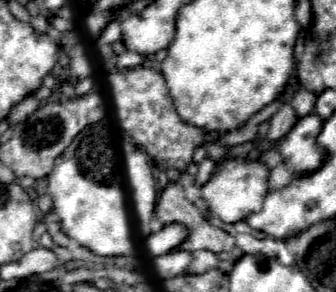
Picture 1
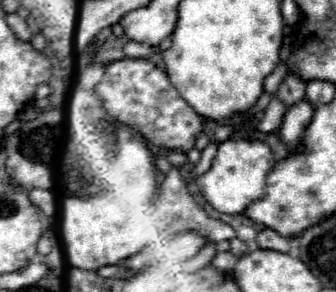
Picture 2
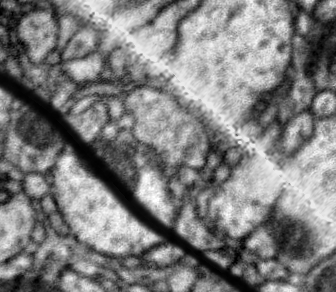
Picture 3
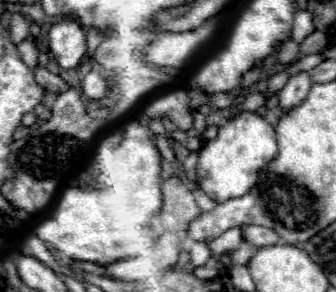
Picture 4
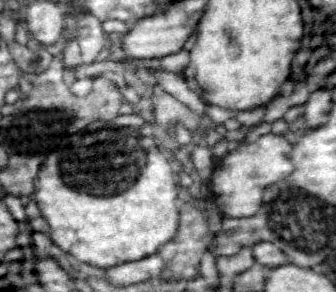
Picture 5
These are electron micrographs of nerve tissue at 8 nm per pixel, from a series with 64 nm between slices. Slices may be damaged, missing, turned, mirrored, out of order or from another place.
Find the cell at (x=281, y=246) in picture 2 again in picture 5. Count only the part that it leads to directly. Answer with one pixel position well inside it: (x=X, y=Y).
(x=264, y=253)

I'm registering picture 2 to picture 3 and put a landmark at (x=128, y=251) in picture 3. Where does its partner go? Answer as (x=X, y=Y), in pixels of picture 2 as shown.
(x=94, y=265)

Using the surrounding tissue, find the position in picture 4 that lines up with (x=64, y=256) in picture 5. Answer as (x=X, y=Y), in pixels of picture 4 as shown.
(x=42, y=245)

